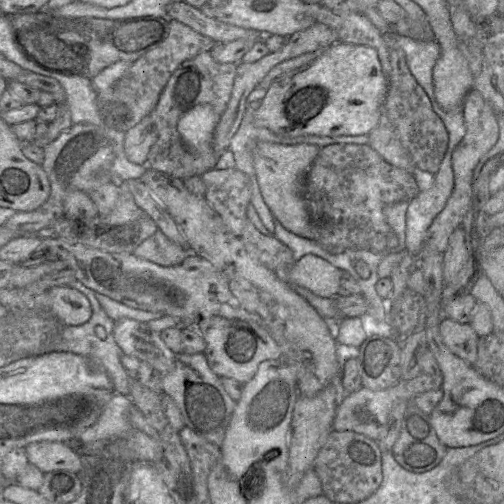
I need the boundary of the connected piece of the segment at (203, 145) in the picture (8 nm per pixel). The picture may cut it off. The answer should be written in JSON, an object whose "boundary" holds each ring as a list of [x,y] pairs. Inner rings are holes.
{"boundary":[[[200,104],[188,110],[177,125],[185,147],[192,153],[207,153],[211,149],[220,118],[221,115],[208,104]]]}

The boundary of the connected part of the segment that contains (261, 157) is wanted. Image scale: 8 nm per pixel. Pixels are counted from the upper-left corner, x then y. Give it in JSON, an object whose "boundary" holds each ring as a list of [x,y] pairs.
{"boundary":[[[261,141],[254,149],[253,163],[262,197],[272,214],[289,231],[318,241],[321,227],[309,214],[303,199],[303,184],[307,173],[322,148],[314,144],[283,144]]]}

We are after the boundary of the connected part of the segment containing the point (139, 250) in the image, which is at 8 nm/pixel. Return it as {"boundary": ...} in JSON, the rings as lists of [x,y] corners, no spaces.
{"boundary":[[[157,230],[144,240],[133,252],[135,256],[160,266],[175,266],[183,262],[190,253],[171,241],[163,232]]]}

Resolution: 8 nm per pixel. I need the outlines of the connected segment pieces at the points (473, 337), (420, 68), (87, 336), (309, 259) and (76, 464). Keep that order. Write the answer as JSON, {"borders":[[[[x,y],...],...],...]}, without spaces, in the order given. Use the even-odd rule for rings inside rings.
{"borders":[[[[444,317],[440,322],[439,332],[443,344],[450,352],[474,366],[479,336],[469,323]]],[[[398,35],[397,39],[405,53],[412,75],[425,90],[430,100],[436,100],[433,85],[433,69],[441,52],[439,44],[436,40],[424,42],[400,35]]],[[[78,280],[70,284],[83,293],[92,306],[92,316],[88,322],[78,326],[64,326],[58,330],[55,338],[55,347],[59,347],[60,351],[72,352],[87,357],[96,367],[102,370],[111,379],[115,393],[129,395],[130,391],[130,375],[122,364],[121,357],[123,352],[117,344],[114,337],[114,328],[116,322],[108,316],[102,305],[97,299],[97,293],[86,287]]],[[[313,254],[295,262],[288,274],[294,283],[324,298],[336,297],[341,287],[341,270]]],[[[40,441],[25,447],[29,463],[43,474],[57,470],[79,473],[83,469],[82,455],[69,442]]]]}

